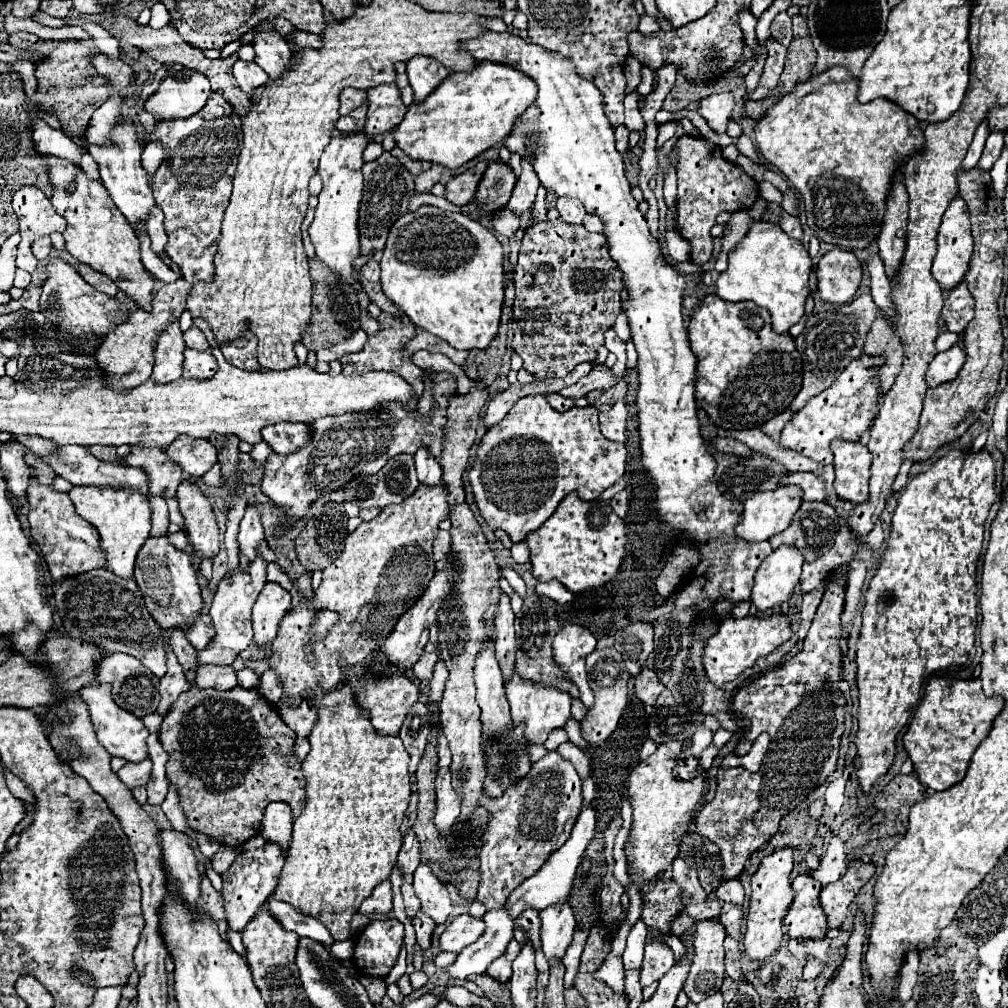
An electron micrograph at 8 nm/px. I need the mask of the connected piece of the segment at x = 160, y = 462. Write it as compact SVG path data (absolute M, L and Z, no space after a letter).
M132 446L131 452L124 460L128 466L139 466L147 470L147 475L149 480L151 480L149 492L167 500L171 522L179 524L181 530L185 532L183 514L181 514L179 502L177 502L177 486L183 480L183 470L179 470L179 466L175 466L167 458L167 454L157 447L144 448Z

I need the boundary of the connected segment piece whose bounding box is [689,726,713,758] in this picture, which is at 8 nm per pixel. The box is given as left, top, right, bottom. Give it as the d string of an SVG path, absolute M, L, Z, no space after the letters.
M701 726L701 728L693 734L693 738L691 738L689 754L695 754L695 756L699 758L699 756L701 756L701 750L705 750L705 748L711 744L711 740L713 740L713 732L711 732L709 728Z

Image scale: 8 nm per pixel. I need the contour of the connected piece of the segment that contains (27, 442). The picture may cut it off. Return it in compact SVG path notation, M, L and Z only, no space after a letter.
M18 435L16 438L32 452L39 454L39 456L47 456L57 448L55 442L47 442L45 438L37 435Z

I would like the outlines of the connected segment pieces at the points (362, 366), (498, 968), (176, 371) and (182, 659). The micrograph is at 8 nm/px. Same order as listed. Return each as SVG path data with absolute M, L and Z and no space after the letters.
M381 314L379 316L379 324L381 324L381 332L377 336L369 336L369 340L365 342L365 348L357 354L347 354L341 356L339 362L343 364L343 374L361 374L361 372L369 372L369 370L387 370L387 372L397 372L401 374L407 382L413 382L417 396L421 396L423 392L423 372L419 366L415 366L411 362L411 356L405 356L401 352L401 346L411 340L415 336L415 326L401 314L393 316L393 314Z
M513 938L505 953L488 966L485 974L500 983L507 983L512 974L512 962L517 954L519 954L519 942Z
M173 322L165 328L165 332L157 340L155 350L155 366L151 378L155 382L173 382L183 374L183 332L179 330L179 322Z
M171 628L171 648L179 660L179 664L183 666L183 670L187 670L187 678L191 678L191 684L195 680L195 670L197 670L197 658L195 658L195 648L189 644L185 632L181 628Z

